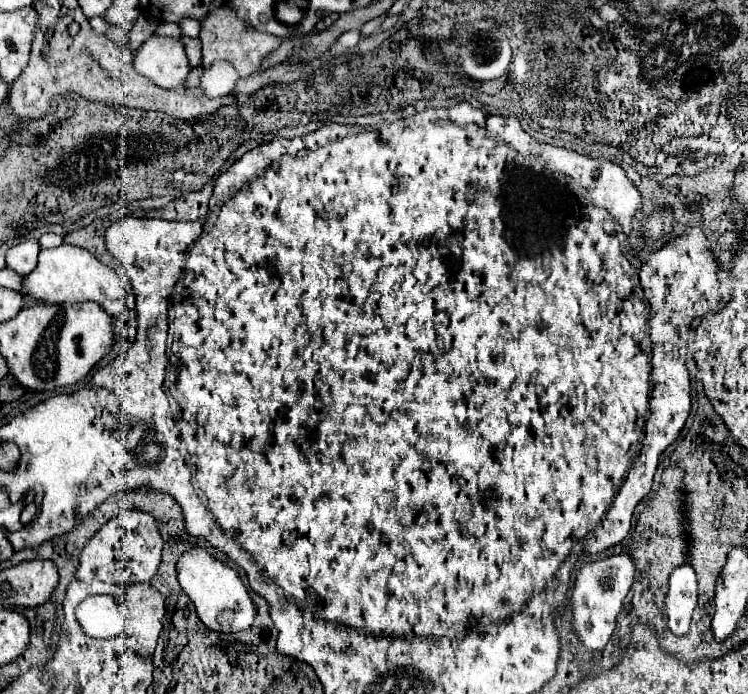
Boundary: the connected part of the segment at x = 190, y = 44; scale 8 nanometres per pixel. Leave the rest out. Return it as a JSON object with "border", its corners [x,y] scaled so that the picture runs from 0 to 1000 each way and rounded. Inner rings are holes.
{"border":[[[242,52],[242,58],[247,63],[247,72],[250,72],[250,81],[253,81],[253,92],[255,95],[269,95],[269,66],[266,66],[266,55]]]}

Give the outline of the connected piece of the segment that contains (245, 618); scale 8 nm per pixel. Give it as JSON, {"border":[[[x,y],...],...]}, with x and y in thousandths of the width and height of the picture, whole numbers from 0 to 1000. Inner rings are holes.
{"border":[[[261,790],[261,793],[247,795],[242,801],[242,807],[237,810],[237,833],[239,833],[245,853],[258,867],[263,888],[279,908],[325,911],[338,902],[344,876],[341,876],[330,847],[325,844],[320,827],[301,810],[282,801],[277,793]]]}

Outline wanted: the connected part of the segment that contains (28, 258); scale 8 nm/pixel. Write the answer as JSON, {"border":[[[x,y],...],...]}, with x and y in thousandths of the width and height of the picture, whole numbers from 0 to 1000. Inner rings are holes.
{"border":[[[47,346],[31,349],[9,363],[9,383],[25,392],[28,398],[41,395],[41,389],[47,389],[49,383],[49,366],[52,366],[52,352]]]}

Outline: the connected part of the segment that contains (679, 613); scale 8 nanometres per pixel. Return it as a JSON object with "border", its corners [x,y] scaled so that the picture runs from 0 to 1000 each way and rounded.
{"border":[[[921,813],[905,816],[894,833],[894,859],[889,867],[894,908],[905,916],[921,911],[932,873],[932,833]]]}

